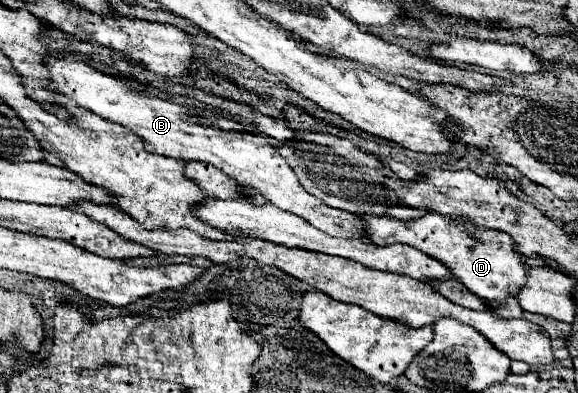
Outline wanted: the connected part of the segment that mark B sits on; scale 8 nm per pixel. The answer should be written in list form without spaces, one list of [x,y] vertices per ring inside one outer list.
[[[58,59],[58,63],[50,63],[50,75],[52,75],[52,87],[58,93],[66,95],[68,99],[76,101],[80,107],[108,121],[114,121],[134,131],[138,137],[146,141],[146,147],[150,147],[152,151],[158,151],[158,155],[210,163],[218,167],[222,173],[226,173],[228,177],[232,177],[234,181],[246,183],[246,187],[258,187],[258,191],[262,191],[262,195],[266,195],[270,203],[306,219],[316,229],[332,237],[362,239],[362,219],[354,213],[332,209],[324,205],[320,199],[306,193],[298,183],[294,171],[278,155],[276,147],[272,147],[264,137],[218,131],[216,127],[202,127],[200,123],[194,123],[194,115],[190,115],[190,107],[184,107],[170,99],[146,97],[142,93],[130,91],[120,79],[96,71],[86,61]]]

